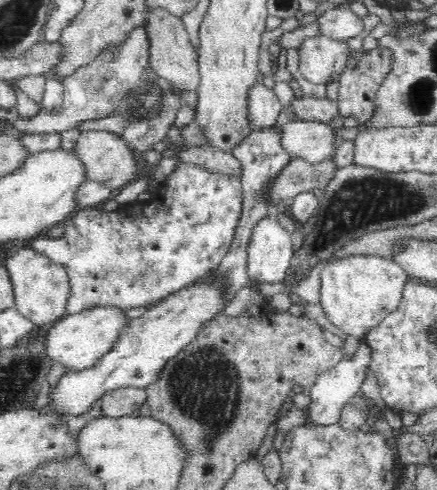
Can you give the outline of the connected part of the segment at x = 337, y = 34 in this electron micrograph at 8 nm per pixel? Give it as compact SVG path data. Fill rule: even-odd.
M328 9L319 20L321 34L343 42L349 38L363 35L364 23L348 9Z

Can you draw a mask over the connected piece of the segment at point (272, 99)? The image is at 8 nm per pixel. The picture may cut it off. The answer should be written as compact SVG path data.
M256 83L249 92L249 119L255 130L261 130L276 124L276 118L283 109L280 99L273 89Z

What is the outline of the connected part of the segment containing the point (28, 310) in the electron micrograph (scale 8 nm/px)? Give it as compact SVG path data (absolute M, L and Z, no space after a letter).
M30 249L16 251L4 265L11 276L15 308L32 324L36 326L54 324L67 314L71 284L62 265L53 263L44 256L36 255Z

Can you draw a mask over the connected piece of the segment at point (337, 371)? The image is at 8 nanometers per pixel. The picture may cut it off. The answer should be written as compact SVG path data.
M365 336L358 338L358 348L352 356L340 356L334 364L334 368L329 368L324 374L321 374L312 386L309 392L311 403L309 411L311 420L315 424L334 424L338 423L340 412L346 402L356 394L360 393L360 386L371 369L373 361L373 348L367 343Z

